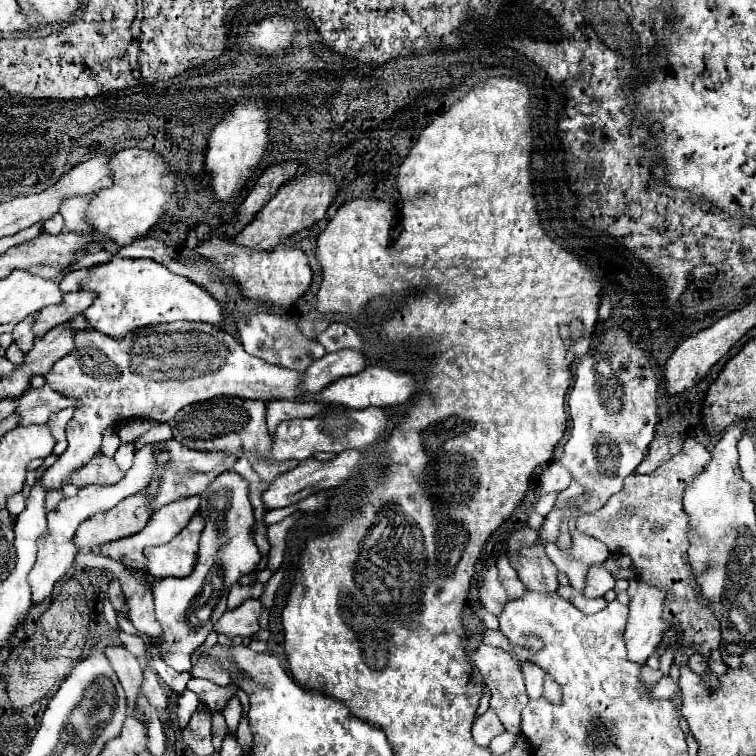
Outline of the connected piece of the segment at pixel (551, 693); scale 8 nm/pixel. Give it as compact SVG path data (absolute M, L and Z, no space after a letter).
M548 677L544 681L544 697L550 699L552 703L560 703L560 687L554 681L550 681Z

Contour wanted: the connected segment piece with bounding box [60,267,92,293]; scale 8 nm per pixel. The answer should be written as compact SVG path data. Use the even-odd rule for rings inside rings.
M80 267L80 269L70 271L70 273L64 275L64 279L60 281L60 289L62 289L64 293L68 293L68 291L78 291L82 279L88 279L90 273L92 273L90 267Z

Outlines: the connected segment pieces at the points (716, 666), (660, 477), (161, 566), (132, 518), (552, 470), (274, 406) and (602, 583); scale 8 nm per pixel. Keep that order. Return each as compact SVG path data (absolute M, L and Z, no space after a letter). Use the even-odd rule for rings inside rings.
M718 649L711 653L709 668L717 676L725 675L727 673L728 667L722 660L721 653Z
M688 437L682 449L654 473L628 475L624 489L614 495L610 503L606 503L606 507L592 515L578 517L576 527L578 531L602 541L610 549L610 553L630 555L636 569L640 569L638 577L668 593L666 619L670 619L670 623L678 625L678 629L682 631L682 645L692 647L692 651L696 653L710 655L710 651L716 649L722 641L720 621L716 619L714 609L706 603L706 599L702 599L698 581L694 579L694 569L688 561L690 519L682 509L682 493L690 485L690 481L706 467L706 461L710 461L708 449L696 437ZM628 507L634 509L632 515L628 519L620 519L618 513Z
M194 515L190 523L170 541L158 547L144 549L148 559L148 575L152 577L186 577L194 569L200 533L204 529L204 519Z
M152 481L146 491L132 495L130 499L124 499L122 503L112 507L110 511L84 521L74 535L74 545L78 547L78 551L94 551L104 543L124 539L142 531L150 519L146 511L146 497L156 487L158 481Z
M560 461L550 463L542 477L540 477L540 485L542 485L542 493L552 493L552 491L562 491L570 485L570 471L566 471L566 467L562 467Z
M270 401L268 403L268 431L270 435L276 431L278 423L296 417L316 417L324 409L322 403L294 403L294 401Z
M602 563L592 565L588 575L586 575L584 595L586 597L602 597L610 589L614 589L614 577L612 577L612 573L606 571Z

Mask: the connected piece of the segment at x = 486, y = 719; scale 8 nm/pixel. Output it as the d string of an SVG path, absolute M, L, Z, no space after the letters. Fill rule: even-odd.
M488 709L484 715L478 715L472 723L472 737L478 745L482 747L488 747L490 739L504 733L504 727L502 727L502 721L498 719L498 715L494 715L492 709Z

